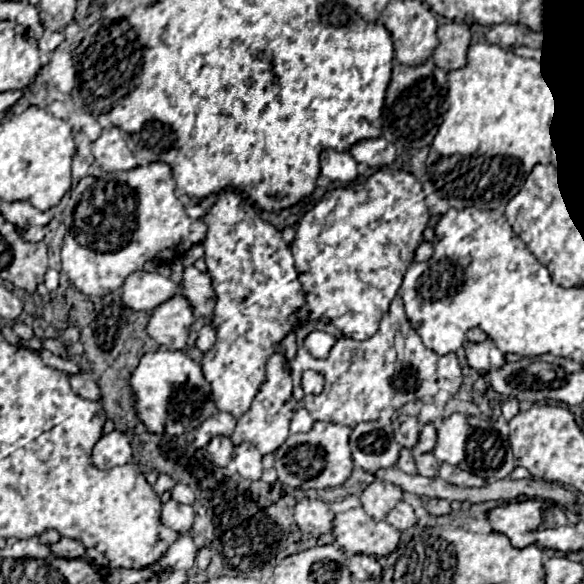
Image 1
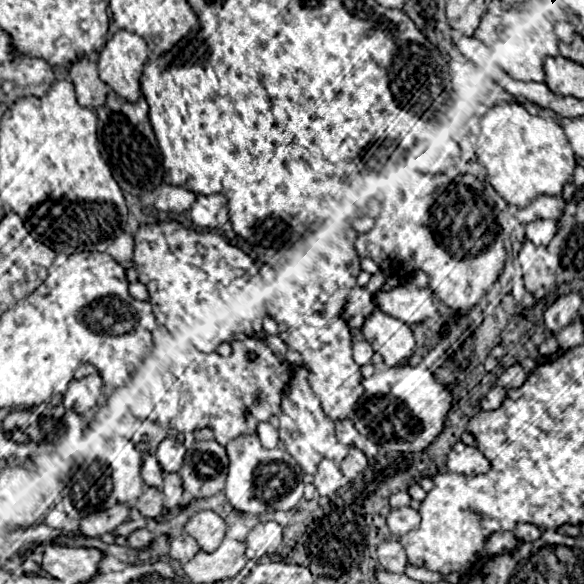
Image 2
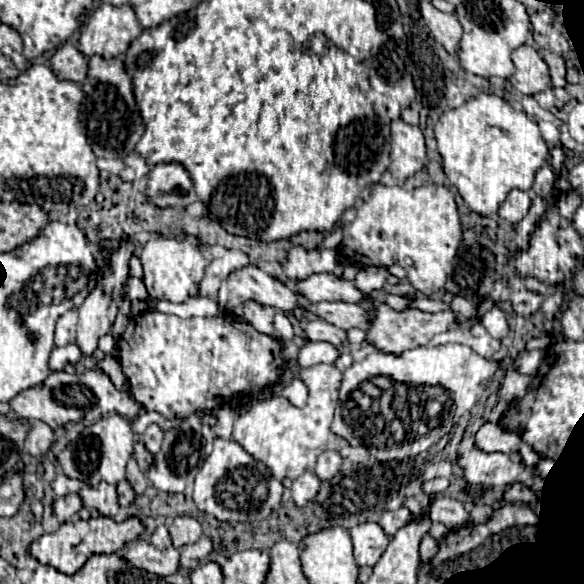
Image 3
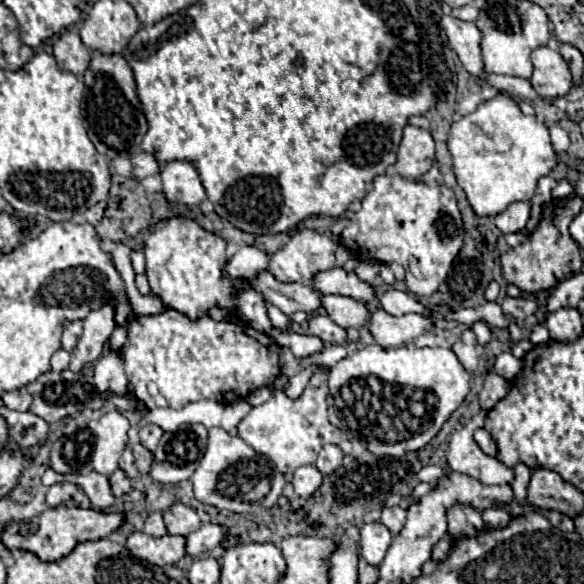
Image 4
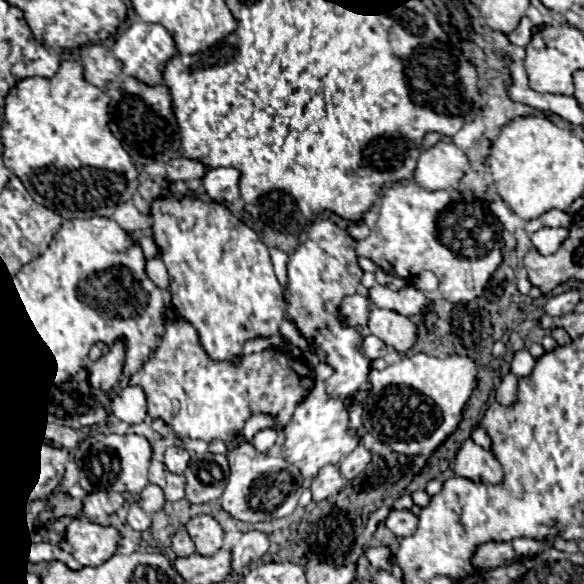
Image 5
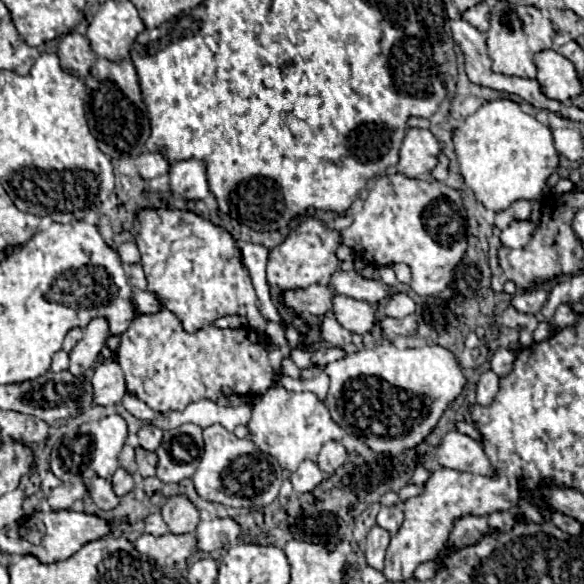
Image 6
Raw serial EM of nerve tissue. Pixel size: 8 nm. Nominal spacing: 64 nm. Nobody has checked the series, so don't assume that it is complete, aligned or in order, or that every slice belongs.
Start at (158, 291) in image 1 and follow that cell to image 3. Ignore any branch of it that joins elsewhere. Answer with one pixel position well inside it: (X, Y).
(325, 287)

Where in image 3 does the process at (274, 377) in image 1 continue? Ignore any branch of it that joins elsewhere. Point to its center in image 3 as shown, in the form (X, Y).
(290, 440)

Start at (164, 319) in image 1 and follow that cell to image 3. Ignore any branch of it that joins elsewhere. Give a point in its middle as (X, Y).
(346, 316)

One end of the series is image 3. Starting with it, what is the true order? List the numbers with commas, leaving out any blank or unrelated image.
3, 4, 6, 5, 2, 1

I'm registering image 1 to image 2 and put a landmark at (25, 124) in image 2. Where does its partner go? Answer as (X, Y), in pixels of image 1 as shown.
(524, 79)

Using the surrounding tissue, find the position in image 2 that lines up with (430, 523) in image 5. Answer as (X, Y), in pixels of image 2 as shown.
(431, 518)

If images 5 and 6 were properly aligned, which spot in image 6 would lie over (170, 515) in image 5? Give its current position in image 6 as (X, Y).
(143, 496)

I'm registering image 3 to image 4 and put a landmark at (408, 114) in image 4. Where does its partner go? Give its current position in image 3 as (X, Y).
(400, 108)

